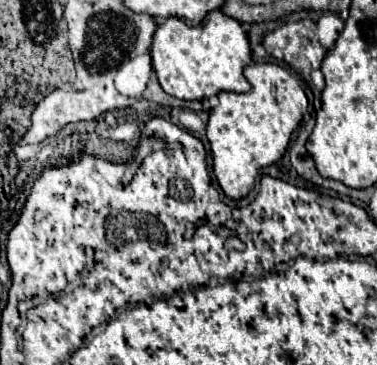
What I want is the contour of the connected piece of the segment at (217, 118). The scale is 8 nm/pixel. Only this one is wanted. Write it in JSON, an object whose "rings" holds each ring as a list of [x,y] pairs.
{"rings":[[[259,62],[245,68],[245,78],[253,86],[249,94],[219,92],[219,104],[211,110],[207,122],[207,140],[213,156],[213,174],[227,198],[245,198],[255,184],[261,168],[275,164],[287,150],[293,130],[307,110],[307,96],[287,68]]]}

